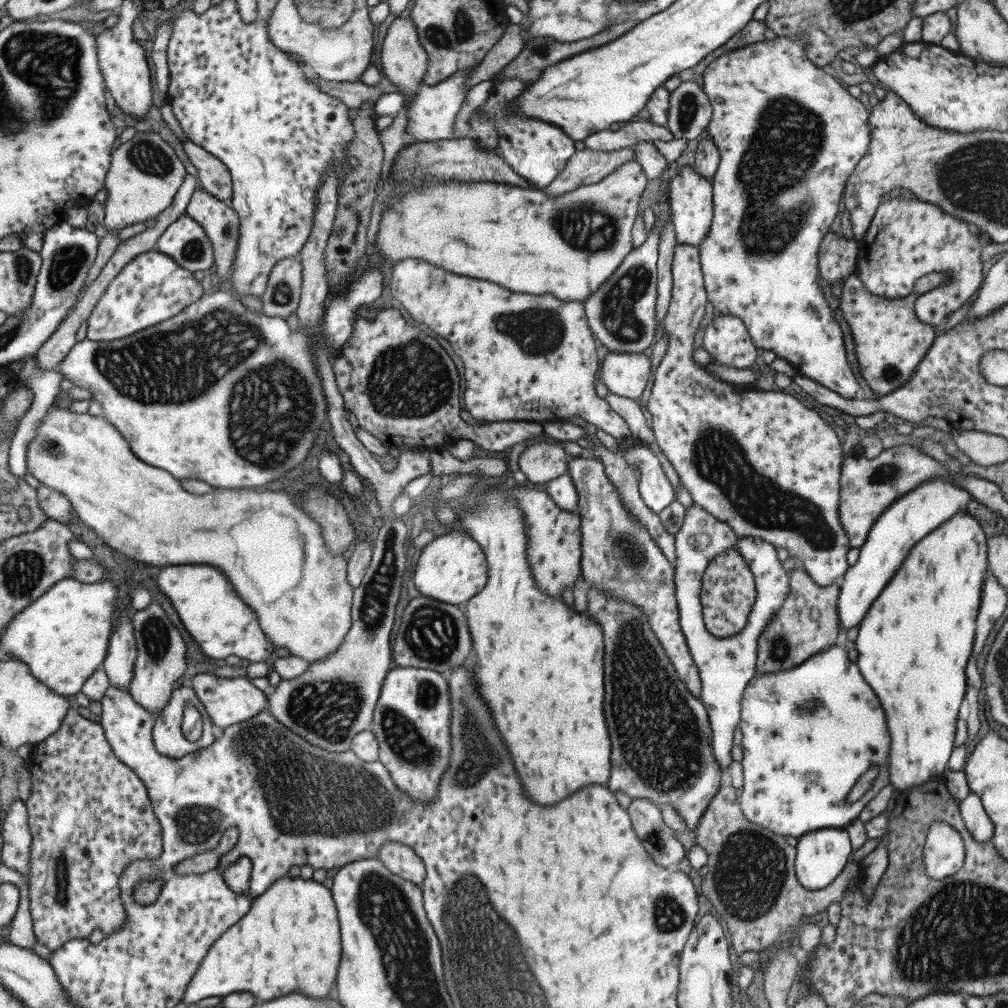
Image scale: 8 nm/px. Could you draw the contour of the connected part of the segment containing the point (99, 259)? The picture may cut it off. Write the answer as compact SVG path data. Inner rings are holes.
M151 132L151 134L133 135L130 140L117 145L117 148L112 150L109 169L104 181L107 198L102 205L105 212L105 218L103 218L105 236L99 242L95 260L87 272L81 292L77 294L76 303L120 244L118 233L122 228L144 223L145 220L156 219L172 204L185 176L185 168L179 157L159 134Z

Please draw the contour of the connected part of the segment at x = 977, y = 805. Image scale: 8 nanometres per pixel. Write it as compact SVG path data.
M967 794L959 801L958 812L964 827L969 830L976 843L993 838L991 821L975 794Z

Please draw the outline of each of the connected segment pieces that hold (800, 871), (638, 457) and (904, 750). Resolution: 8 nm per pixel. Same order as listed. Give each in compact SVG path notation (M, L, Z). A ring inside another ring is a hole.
M844 828L819 829L805 832L794 846L794 874L797 882L807 890L821 890L841 872L851 855L849 838Z
M632 447L625 454L625 461L637 465L637 490L643 503L655 514L674 501L674 490L663 470L657 462L657 457L647 447Z
M965 512L953 514L949 520L945 520L931 531L927 536L923 536L915 546L909 548L907 558L899 564L899 570L891 576L887 584L883 586L883 590L879 592L879 596L871 602L869 610L861 619L857 627L857 636L854 640L856 653L855 664L863 680L871 686L871 690L877 694L881 708L885 712L887 718L887 730L889 730L889 738L891 738L891 746L889 746L889 764L888 782L893 787L894 793L907 791L923 784L931 779L931 776L941 775L946 769L947 759L953 748L954 734L956 730L957 708L959 702L963 700L963 692L965 692L965 662L971 654L971 642L975 636L975 614L979 610L979 599L981 598L981 585L983 585L983 577L987 575L987 544L986 536L981 528L978 520L973 516L969 516Z

